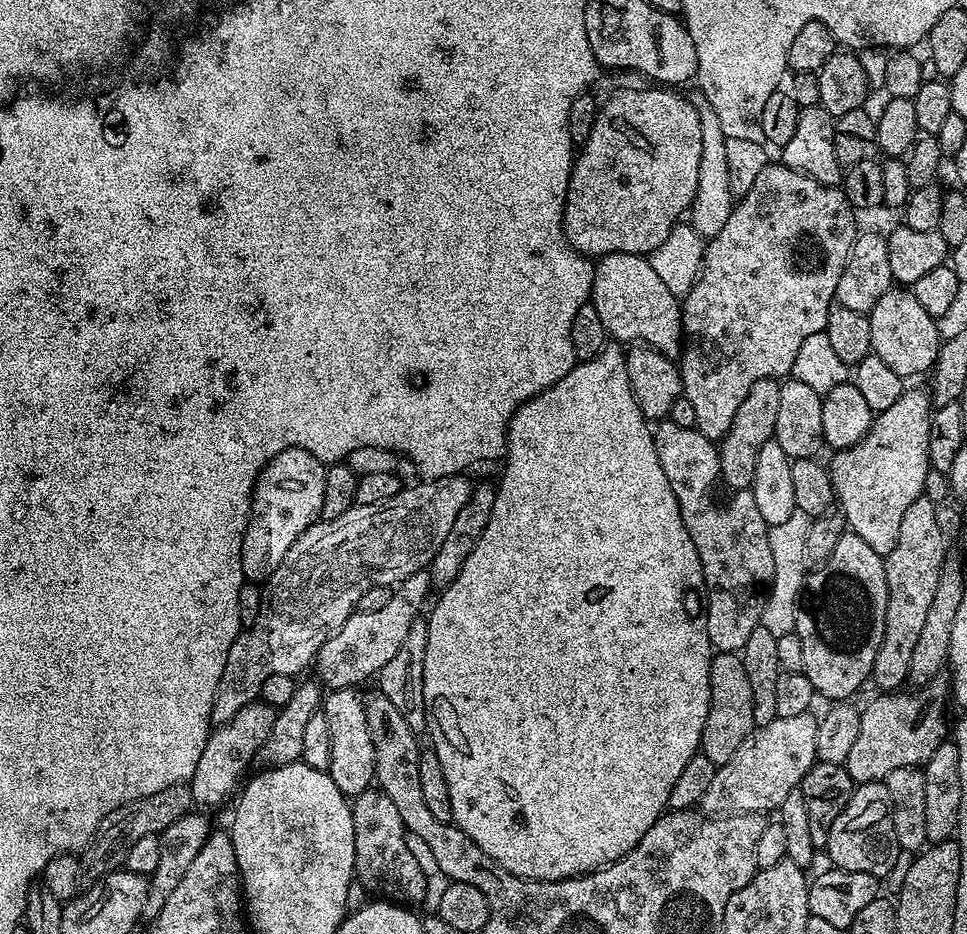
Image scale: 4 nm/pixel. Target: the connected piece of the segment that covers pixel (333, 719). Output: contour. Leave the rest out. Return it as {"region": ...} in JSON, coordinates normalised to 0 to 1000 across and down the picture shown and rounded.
{"region":[[[367,736],[340,740],[333,749],[333,761],[341,776],[341,820],[338,829],[361,854],[373,852],[386,843],[389,834],[389,804],[378,771],[378,749]]]}

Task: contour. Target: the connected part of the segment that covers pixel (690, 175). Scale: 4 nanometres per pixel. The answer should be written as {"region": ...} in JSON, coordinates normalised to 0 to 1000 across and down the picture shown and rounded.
{"region":[[[670,92],[674,94],[645,94],[637,99],[629,108],[619,112],[614,131],[614,139],[610,139],[610,148],[602,155],[604,163],[595,168],[587,196],[587,207],[583,217],[583,253],[587,256],[589,264],[597,270],[609,275],[619,276],[629,270],[650,270],[651,272],[672,272],[693,251],[693,246],[704,239],[703,231],[715,224],[718,216],[718,208],[722,203],[722,177],[726,175],[726,131],[724,130],[724,117],[718,110],[715,111],[707,103],[702,103],[702,97],[692,96],[687,92]]]}

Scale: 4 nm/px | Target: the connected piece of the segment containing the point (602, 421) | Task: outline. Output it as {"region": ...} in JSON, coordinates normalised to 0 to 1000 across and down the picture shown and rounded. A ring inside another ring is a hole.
{"region":[[[626,370],[613,385],[601,385],[593,389],[586,406],[576,405],[573,413],[560,418],[540,434],[529,445],[525,453],[525,478],[523,481],[525,498],[521,501],[517,514],[513,518],[513,532],[511,533],[511,546],[507,550],[507,559],[503,559],[503,567],[498,576],[494,576],[494,585],[486,589],[486,597],[478,602],[478,610],[474,610],[474,619],[465,623],[454,635],[451,648],[447,656],[442,656],[443,682],[441,683],[441,709],[438,710],[438,759],[443,766],[442,783],[447,783],[446,804],[453,807],[453,816],[457,816],[457,829],[461,831],[461,842],[465,842],[465,867],[467,878],[472,885],[476,887],[489,901],[511,923],[515,923],[527,936],[548,940],[549,942],[588,942],[590,938],[602,938],[605,934],[614,934],[626,926],[634,925],[642,921],[649,911],[676,884],[681,874],[686,874],[691,865],[693,846],[697,837],[701,837],[701,829],[709,816],[714,816],[716,809],[724,805],[724,791],[726,790],[726,777],[730,777],[730,764],[734,756],[734,709],[738,701],[737,695],[732,688],[732,679],[728,676],[727,663],[718,661],[711,656],[707,648],[707,637],[722,630],[724,617],[724,599],[722,589],[705,559],[705,550],[701,546],[701,533],[697,533],[697,525],[693,525],[693,516],[689,516],[689,507],[685,504],[685,495],[680,495],[680,482],[674,480],[675,459],[671,451],[666,449],[664,439],[654,421],[651,405],[647,400],[645,391],[647,381],[644,376],[633,370]]]}

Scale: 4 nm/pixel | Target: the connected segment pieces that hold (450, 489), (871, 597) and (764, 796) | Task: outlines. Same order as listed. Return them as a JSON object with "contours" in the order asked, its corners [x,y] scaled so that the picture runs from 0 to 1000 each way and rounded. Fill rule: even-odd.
{"contours":[[[[473,507],[455,514],[435,513],[434,518],[415,521],[407,533],[391,537],[391,542],[368,540],[350,555],[331,557],[319,564],[306,577],[304,585],[296,589],[296,597],[292,597],[287,610],[272,622],[271,653],[267,653],[267,662],[263,662],[263,666],[242,683],[238,700],[234,700],[234,717],[230,717],[230,726],[223,736],[223,754],[219,757],[220,776],[234,774],[246,764],[246,760],[250,760],[250,756],[262,753],[268,746],[271,730],[279,722],[305,725],[317,711],[322,712],[331,693],[369,654],[378,632],[387,627],[410,627],[424,619],[424,615],[440,611],[449,593],[453,593],[453,585],[461,580],[461,572],[465,572],[469,555],[474,555],[474,546],[478,546],[486,533],[490,518],[482,511]]],[[[880,567],[874,569],[858,595],[835,613],[823,658],[822,677],[829,687],[830,721],[838,726],[838,734],[842,734],[845,746],[853,745],[856,752],[877,752],[893,731],[899,731],[904,704],[908,700],[908,692],[912,692],[916,675],[917,643],[914,596],[904,593],[904,589],[900,589],[900,585],[896,585],[896,580],[891,580],[891,576]]],[[[835,761],[821,769],[804,767],[792,777],[779,779],[771,794],[759,803],[759,812],[741,821],[738,837],[734,837],[723,864],[737,875],[760,874],[763,869],[801,870],[813,850],[824,847],[832,828],[845,817],[842,794],[846,777],[845,768],[840,766]]]]}

